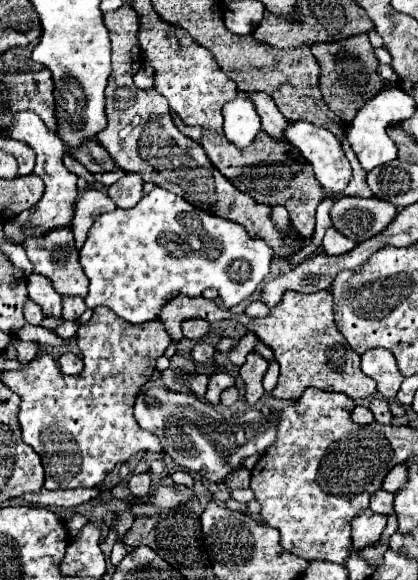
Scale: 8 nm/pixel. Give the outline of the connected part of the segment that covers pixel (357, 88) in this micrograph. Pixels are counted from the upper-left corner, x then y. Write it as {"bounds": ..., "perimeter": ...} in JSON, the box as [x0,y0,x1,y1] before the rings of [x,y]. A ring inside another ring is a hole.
{"bounds":[312,34,386,122],"perimeter":[[[366,34],[352,36],[348,40],[332,42],[332,44],[314,44],[312,54],[316,62],[322,68],[320,74],[320,90],[324,94],[324,100],[328,108],[340,116],[344,122],[352,122],[356,112],[374,96],[378,96],[384,90],[386,80],[378,74],[378,58],[374,54],[374,48],[368,42]]]}

